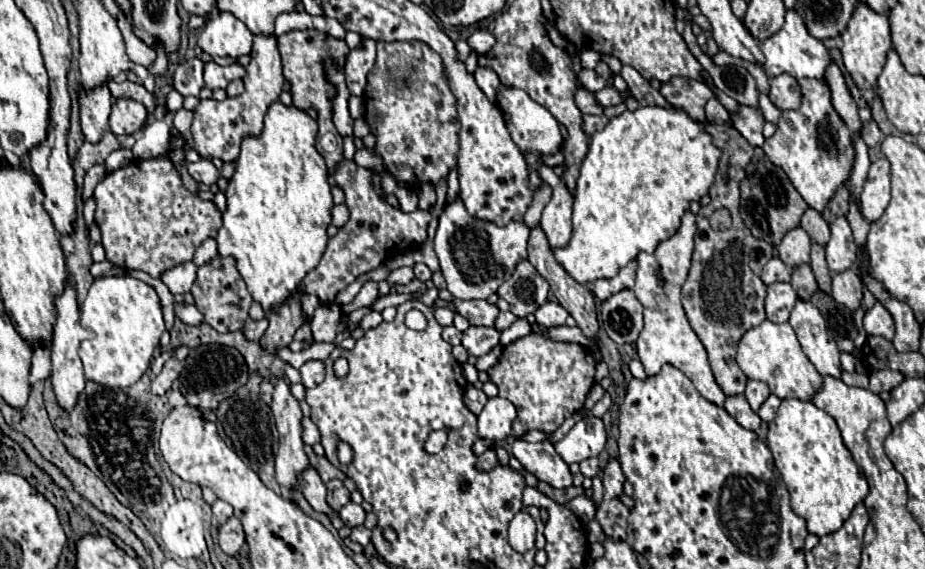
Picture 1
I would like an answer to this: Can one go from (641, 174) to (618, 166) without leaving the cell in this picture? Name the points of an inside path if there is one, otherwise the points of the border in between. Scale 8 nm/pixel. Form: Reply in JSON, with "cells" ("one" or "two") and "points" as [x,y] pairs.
{"cells":"one","points":[[628,172]]}

